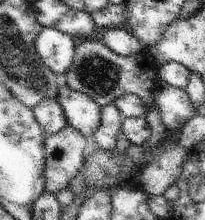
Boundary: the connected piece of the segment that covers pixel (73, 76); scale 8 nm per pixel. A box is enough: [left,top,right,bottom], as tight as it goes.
[65,37,160,108]

